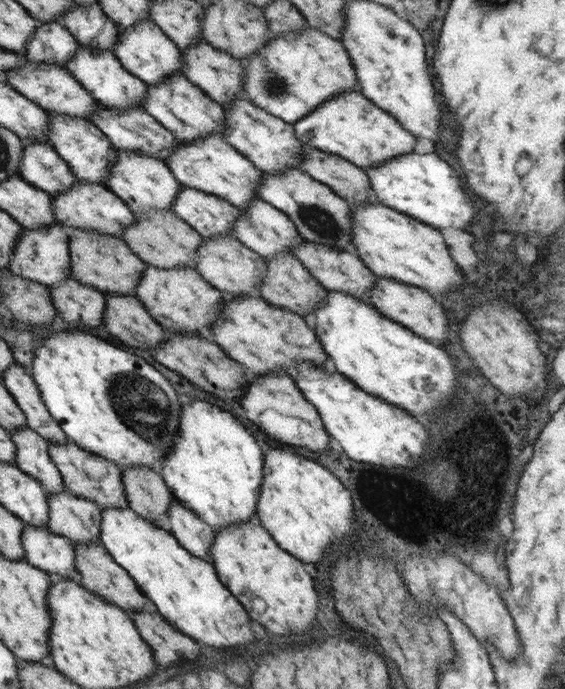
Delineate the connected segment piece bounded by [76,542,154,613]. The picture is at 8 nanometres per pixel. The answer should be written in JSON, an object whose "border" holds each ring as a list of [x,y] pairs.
{"border":[[[103,543],[76,544],[77,547],[77,569],[82,574],[82,582],[90,590],[96,591],[102,598],[111,604],[121,606],[124,610],[133,612],[144,612],[154,608],[153,600],[145,593],[138,584],[136,578],[130,571],[117,562],[108,547]]]}

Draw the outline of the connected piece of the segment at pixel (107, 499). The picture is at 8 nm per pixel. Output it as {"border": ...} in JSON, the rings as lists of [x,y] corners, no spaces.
{"border":[[[75,441],[60,444],[52,442],[51,454],[54,462],[57,462],[59,469],[65,478],[66,486],[74,494],[80,494],[82,498],[88,498],[106,508],[127,508],[131,502],[127,493],[124,480],[124,471],[119,464],[104,458],[99,454],[84,450]]]}

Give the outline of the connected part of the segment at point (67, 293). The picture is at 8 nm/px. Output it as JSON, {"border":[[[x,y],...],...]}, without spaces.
{"border":[[[74,278],[51,290],[59,315],[69,328],[98,329],[104,326],[109,302],[106,293]]]}

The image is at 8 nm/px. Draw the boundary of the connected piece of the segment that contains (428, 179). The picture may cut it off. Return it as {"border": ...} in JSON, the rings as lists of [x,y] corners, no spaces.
{"border":[[[410,152],[395,156],[381,165],[366,169],[374,196],[386,206],[401,211],[436,229],[455,228],[466,231],[476,223],[478,208],[476,202],[462,188],[458,174],[436,153],[417,154]]]}

